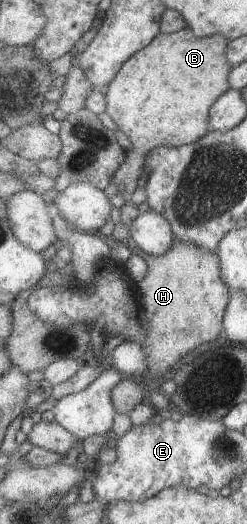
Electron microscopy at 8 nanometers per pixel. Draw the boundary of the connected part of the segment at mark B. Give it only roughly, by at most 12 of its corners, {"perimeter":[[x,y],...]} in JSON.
{"perimeter":[[189,27],[153,37],[107,85],[131,142],[112,183],[144,156],[195,142],[227,89],[227,39]]}

